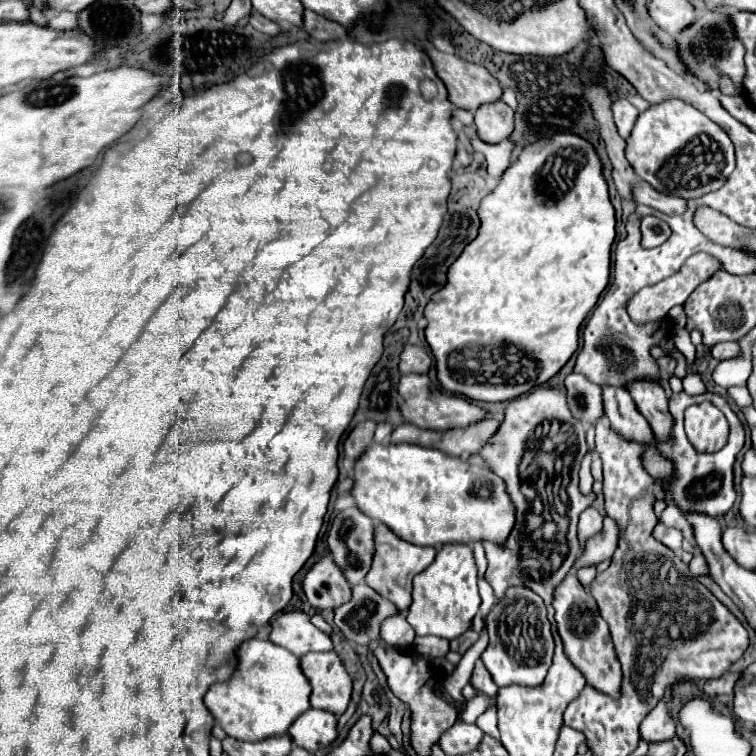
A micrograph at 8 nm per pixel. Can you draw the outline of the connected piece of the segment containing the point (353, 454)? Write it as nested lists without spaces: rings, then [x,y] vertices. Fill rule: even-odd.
[[[364,421],[360,423],[344,441],[344,453],[346,453],[346,459],[354,465],[354,461],[364,453],[364,449],[372,443],[372,437],[374,437],[374,429],[376,429],[376,423],[372,421]]]

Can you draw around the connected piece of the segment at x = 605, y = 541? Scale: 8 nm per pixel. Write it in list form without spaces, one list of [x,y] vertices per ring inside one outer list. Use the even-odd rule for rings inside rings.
[[[606,515],[602,531],[598,535],[594,535],[592,539],[588,539],[584,553],[574,563],[574,569],[586,567],[586,565],[598,565],[606,559],[612,559],[612,555],[616,551],[618,537],[620,537],[620,527],[616,527],[616,521]]]

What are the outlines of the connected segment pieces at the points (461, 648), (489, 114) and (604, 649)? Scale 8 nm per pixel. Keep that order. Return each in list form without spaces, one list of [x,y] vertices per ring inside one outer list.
[[[468,629],[466,633],[462,633],[460,637],[456,637],[456,639],[450,641],[450,649],[456,651],[456,653],[466,653],[466,649],[468,649],[476,639],[478,639],[478,633],[476,633],[474,629]]]
[[[494,101],[490,105],[480,107],[474,113],[474,123],[478,129],[478,137],[484,143],[500,143],[508,139],[514,131],[514,111],[504,101]]]
[[[576,571],[568,573],[564,583],[560,583],[554,591],[554,609],[556,609],[556,625],[558,633],[564,641],[564,651],[568,659],[582,671],[586,681],[608,695],[620,695],[620,661],[616,657],[610,631],[606,621],[598,613],[598,605],[594,597],[588,593],[588,589],[578,581]]]

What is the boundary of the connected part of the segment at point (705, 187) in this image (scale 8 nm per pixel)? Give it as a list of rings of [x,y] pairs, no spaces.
[[[668,99],[640,113],[626,139],[626,159],[636,175],[664,195],[682,199],[702,197],[720,189],[734,171],[734,145],[730,137],[704,113],[680,99]]]

